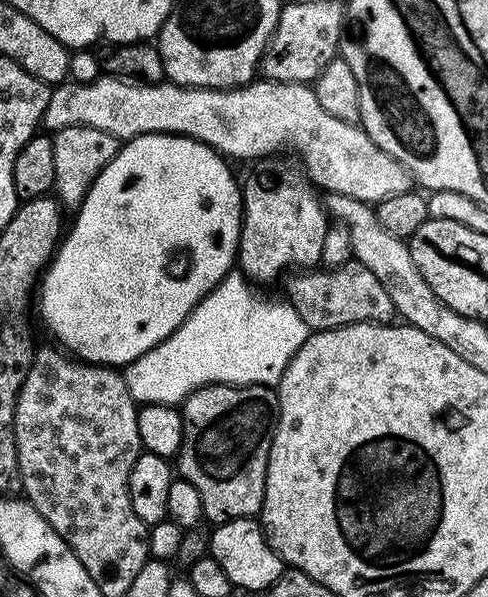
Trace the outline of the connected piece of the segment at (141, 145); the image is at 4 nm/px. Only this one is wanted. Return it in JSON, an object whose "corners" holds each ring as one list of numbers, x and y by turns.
{"corners":[[154,132,153,134,145,134,144,136,135,136,131,140,126,141,126,143,120,147,116,156,101,170,96,180,92,182,92,186,90,190,88,190,86,198,74,213,75,221,73,221,72,224,70,221,69,227,66,229,61,243,56,248,54,256,51,257,50,263,47,265,41,277,41,283,37,288,37,308,39,304,39,316,43,319,44,326,60,340,58,343,62,345,70,355,89,364,105,364,108,366,126,366,131,364,137,358,141,358,149,350,153,350,157,347,162,340,173,335,185,322,185,318,189,318,191,311,193,311,193,309,195,309,196,306,198,306,199,303,226,278,232,269,236,267,239,254,239,235,241,234,241,226,243,225,243,190,240,181,238,179,235,181,235,176,231,173,231,168,226,163,230,164,220,153,216,152,214,148,211,148,207,144,202,144,200,140,194,140,188,136,172,136,169,132]]}

